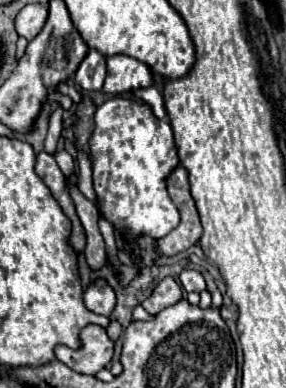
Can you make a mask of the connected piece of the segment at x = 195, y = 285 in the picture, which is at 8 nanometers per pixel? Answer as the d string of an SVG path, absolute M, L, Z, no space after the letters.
M182 270L180 272L180 282L182 282L186 292L202 292L202 290L206 290L206 282L204 282L202 274L196 272L196 270Z

